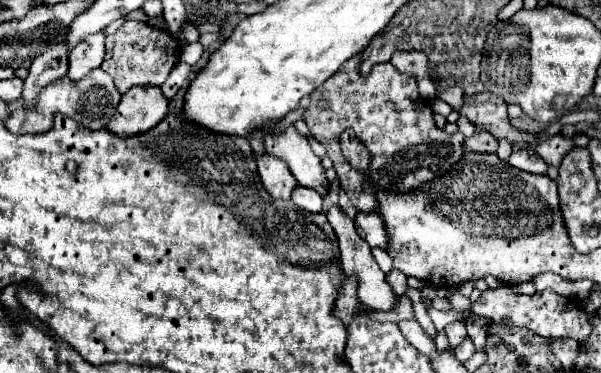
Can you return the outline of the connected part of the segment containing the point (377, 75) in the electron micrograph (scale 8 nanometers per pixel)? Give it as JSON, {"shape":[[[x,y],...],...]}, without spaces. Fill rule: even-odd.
{"shape":[[[354,56],[354,60],[342,64],[342,72],[338,72],[334,80],[326,80],[326,84],[318,88],[318,92],[310,94],[310,104],[304,112],[304,120],[312,136],[326,148],[328,156],[332,158],[340,186],[348,194],[356,210],[376,212],[378,202],[374,200],[370,182],[376,182],[382,188],[390,190],[418,188],[418,184],[424,184],[434,176],[442,176],[442,172],[448,172],[450,166],[462,158],[464,136],[460,132],[446,134],[434,124],[432,108],[420,96],[414,76],[398,72],[390,62],[372,66],[370,74],[364,76],[360,74],[360,60],[362,56]],[[320,100],[328,100],[330,108],[322,108],[318,104]],[[346,128],[352,128],[356,132],[356,136],[366,144],[372,156],[368,176],[354,172],[340,152],[338,138]]]}

